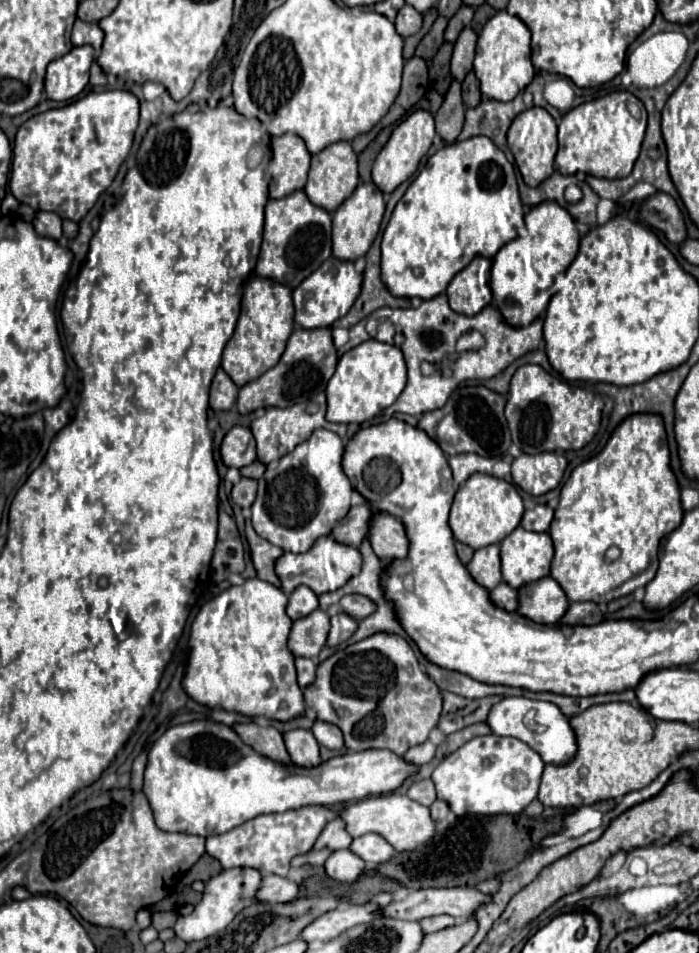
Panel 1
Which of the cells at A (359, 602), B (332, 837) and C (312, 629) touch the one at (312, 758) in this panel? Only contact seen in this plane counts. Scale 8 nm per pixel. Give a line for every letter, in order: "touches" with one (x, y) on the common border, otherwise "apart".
A: apart
B: apart
C: apart

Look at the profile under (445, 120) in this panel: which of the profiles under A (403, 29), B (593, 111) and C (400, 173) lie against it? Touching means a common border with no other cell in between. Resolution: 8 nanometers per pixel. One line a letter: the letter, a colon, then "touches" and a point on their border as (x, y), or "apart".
A: apart
B: apart
C: touches (434, 125)

